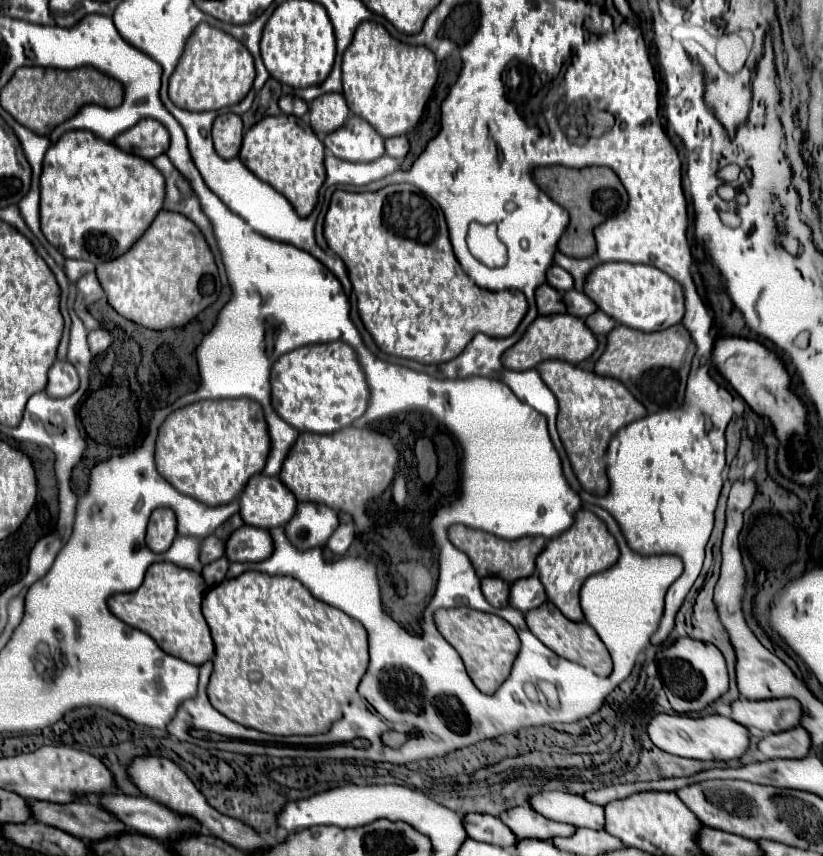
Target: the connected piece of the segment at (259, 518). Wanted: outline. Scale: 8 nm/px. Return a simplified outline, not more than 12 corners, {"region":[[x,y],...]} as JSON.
{"region":[[257,473],[239,497],[245,525],[285,525],[297,499],[277,477]]}

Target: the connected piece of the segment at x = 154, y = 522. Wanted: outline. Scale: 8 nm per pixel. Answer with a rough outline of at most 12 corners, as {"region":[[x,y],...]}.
{"region":[[167,507],[151,513],[145,543],[163,553],[175,539],[175,515]]}

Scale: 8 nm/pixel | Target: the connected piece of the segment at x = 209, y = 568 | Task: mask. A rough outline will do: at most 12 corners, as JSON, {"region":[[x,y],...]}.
{"region":[[222,557],[202,571],[206,585],[212,587],[225,579],[229,564]]}

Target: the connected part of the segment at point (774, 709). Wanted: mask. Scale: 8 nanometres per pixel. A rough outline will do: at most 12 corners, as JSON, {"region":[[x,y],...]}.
{"region":[[795,699],[731,703],[735,723],[763,733],[799,725]]}

